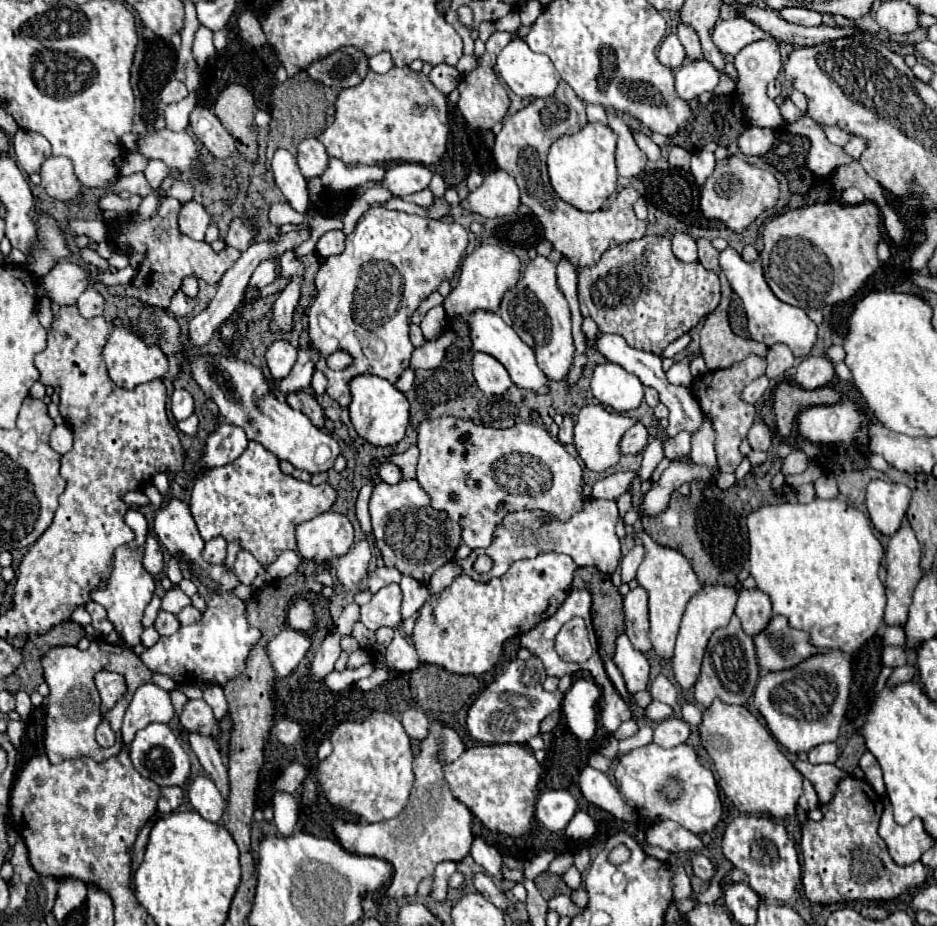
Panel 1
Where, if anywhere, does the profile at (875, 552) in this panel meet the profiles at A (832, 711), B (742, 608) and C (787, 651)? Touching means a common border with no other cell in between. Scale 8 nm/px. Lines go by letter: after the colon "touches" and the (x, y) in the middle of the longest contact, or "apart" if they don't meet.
A: touches (836, 649)
B: touches (767, 596)
C: touches (798, 629)

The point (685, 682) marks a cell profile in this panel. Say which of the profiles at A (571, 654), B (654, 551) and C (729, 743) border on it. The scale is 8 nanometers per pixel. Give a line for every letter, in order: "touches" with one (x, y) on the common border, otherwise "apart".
A: apart
B: touches (680, 624)
C: apart

